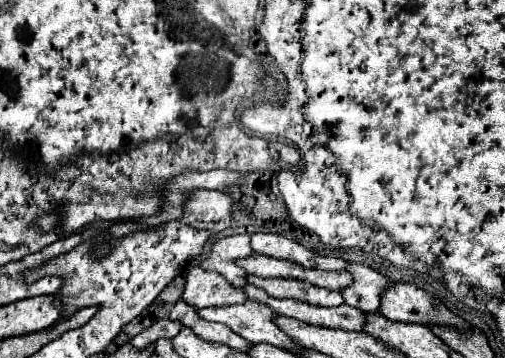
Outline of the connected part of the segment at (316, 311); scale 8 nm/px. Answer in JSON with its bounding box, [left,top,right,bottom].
[243,283,365,331]

